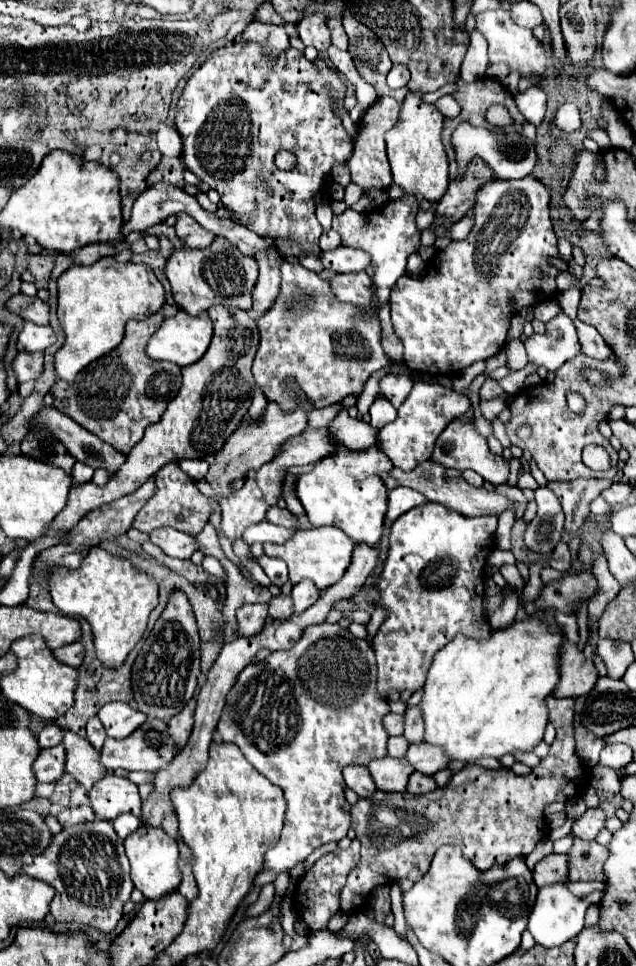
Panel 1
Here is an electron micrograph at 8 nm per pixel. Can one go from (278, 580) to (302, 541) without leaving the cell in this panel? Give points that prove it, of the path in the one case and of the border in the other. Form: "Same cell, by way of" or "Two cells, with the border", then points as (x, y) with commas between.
Two cells, with the border (265, 556), (273, 557), (274, 559), (281, 559), (287, 563), (289, 581)

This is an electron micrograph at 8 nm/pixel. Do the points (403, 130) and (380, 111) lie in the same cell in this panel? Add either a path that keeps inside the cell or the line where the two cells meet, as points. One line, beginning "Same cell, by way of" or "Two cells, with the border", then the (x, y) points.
Two cells, with the border (393, 183), (393, 175), (388, 161), (384, 137), (397, 123), (402, 103)

